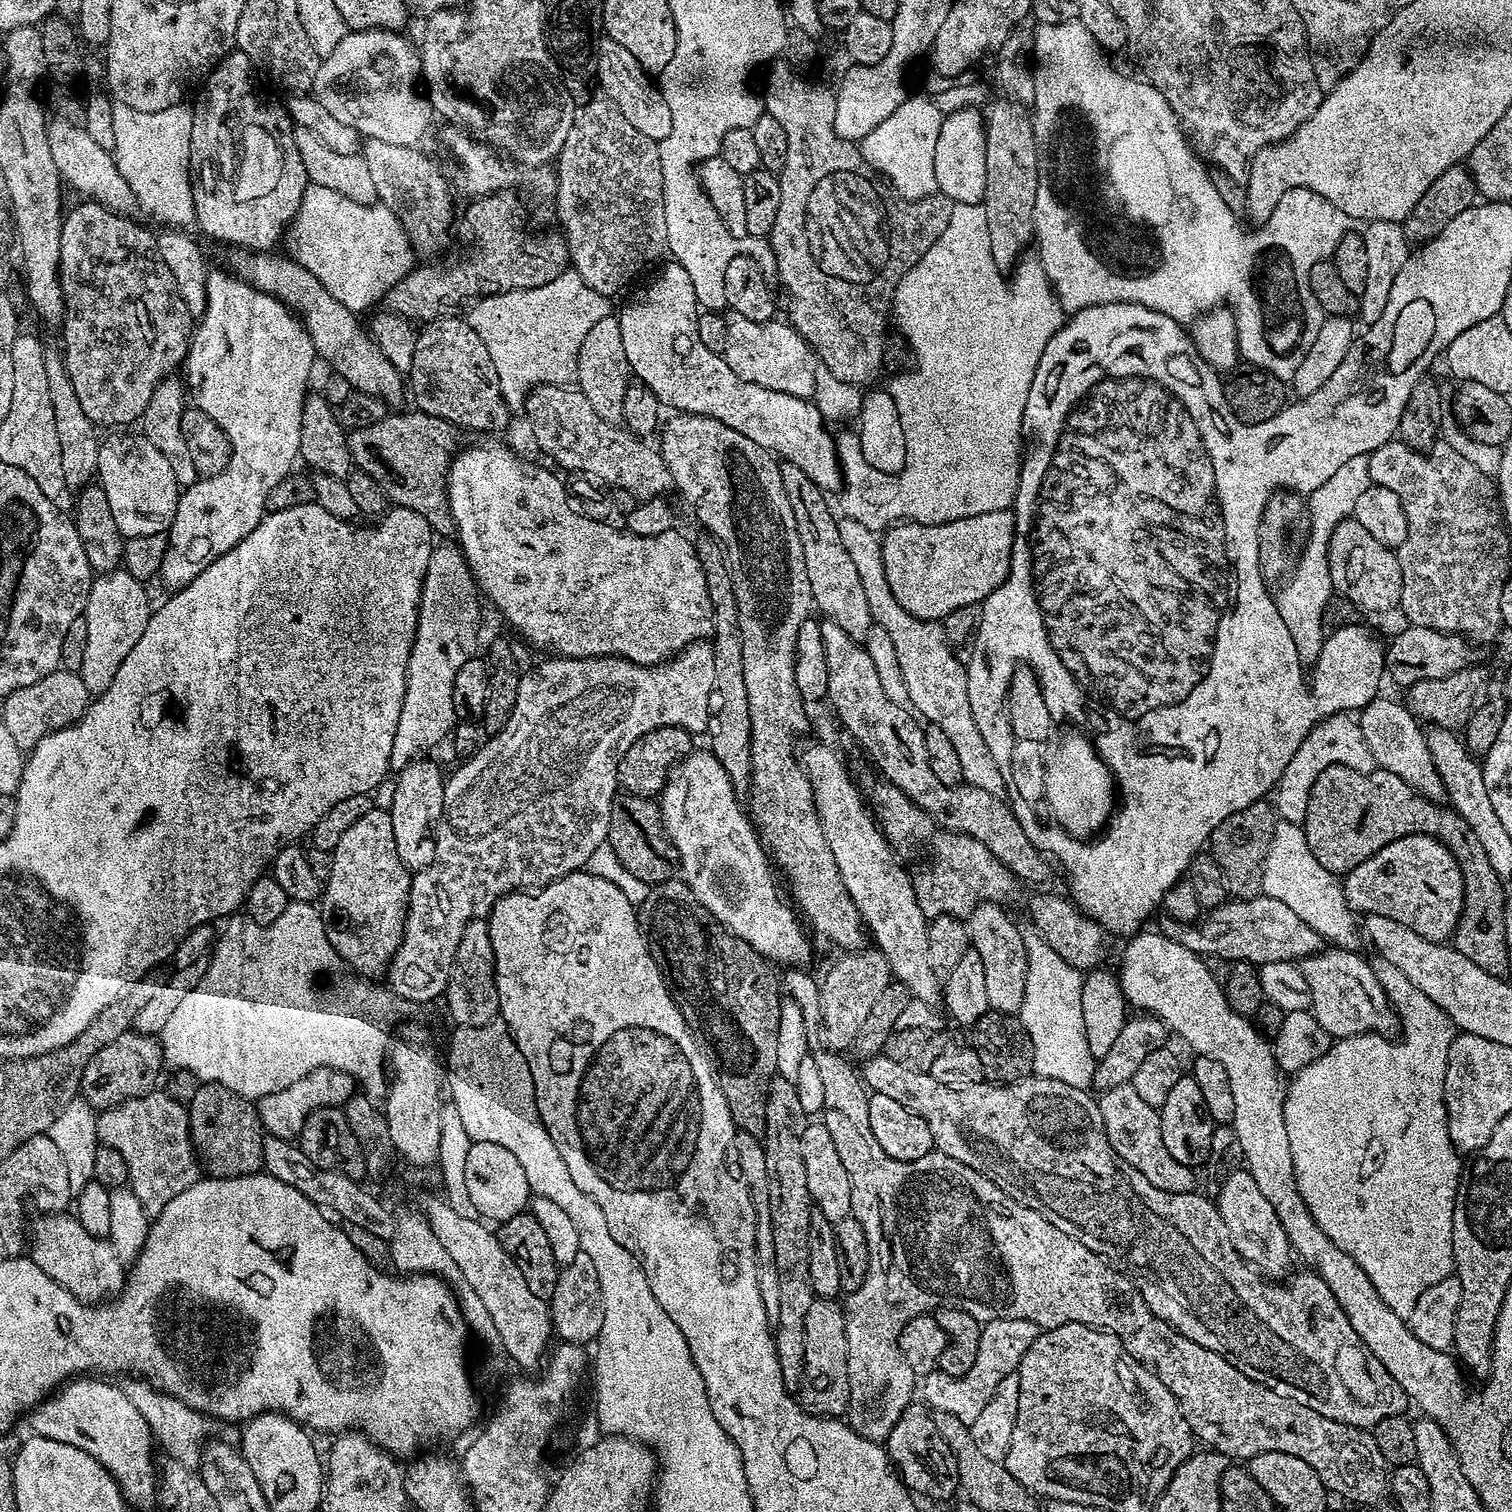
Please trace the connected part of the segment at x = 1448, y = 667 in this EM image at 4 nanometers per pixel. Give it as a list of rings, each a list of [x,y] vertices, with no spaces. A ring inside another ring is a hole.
[[[1417,624],[1404,626],[1404,629],[1393,638],[1387,641],[1386,651],[1384,654],[1384,663],[1386,665],[1387,675],[1392,676],[1392,680],[1396,684],[1404,684],[1403,686],[1411,686],[1422,682],[1423,680],[1433,680],[1434,678],[1446,678],[1452,672],[1461,672],[1463,668],[1475,665],[1476,652],[1471,643],[1462,636],[1456,636],[1452,632],[1439,632],[1433,628],[1423,628]]]

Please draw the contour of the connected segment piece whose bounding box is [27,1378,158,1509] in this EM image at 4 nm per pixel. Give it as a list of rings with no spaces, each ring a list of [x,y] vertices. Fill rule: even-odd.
[[[73,1378],[67,1381],[63,1387],[31,1409],[27,1417],[28,1424],[37,1432],[35,1435],[39,1439],[62,1442],[66,1446],[74,1446],[90,1454],[90,1458],[94,1458],[103,1468],[107,1468],[116,1479],[116,1485],[119,1486],[121,1494],[133,1509],[148,1508],[155,1500],[156,1503],[158,1500],[158,1464],[152,1461],[152,1444],[154,1448],[152,1427],[148,1425],[146,1418],[142,1418],[138,1406],[130,1402],[130,1398],[124,1393],[119,1383],[107,1384],[104,1380],[107,1379]]]

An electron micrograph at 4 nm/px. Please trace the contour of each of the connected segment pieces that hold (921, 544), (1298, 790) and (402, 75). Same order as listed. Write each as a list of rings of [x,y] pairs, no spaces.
[[[1009,509],[978,514],[974,518],[958,518],[945,524],[913,524],[897,522],[883,533],[880,549],[886,582],[900,605],[919,620],[943,621],[954,610],[970,603],[972,588],[991,589],[1008,576],[1012,547],[1016,541],[1016,516]]]
[[[1351,715],[1326,716],[1315,724],[1302,742],[1298,754],[1294,754],[1290,766],[1286,766],[1274,792],[1274,804],[1283,819],[1295,822],[1301,819],[1302,802],[1308,799],[1309,785],[1314,779],[1314,773],[1321,768],[1329,768],[1331,764],[1341,764],[1359,772],[1370,772],[1377,767],[1376,759],[1370,754],[1370,746],[1366,746],[1366,738],[1362,738],[1359,723]]]
[[[361,28],[359,30],[349,31],[347,36],[342,38],[342,42],[338,42],[338,46],[334,46],[334,50],[330,50],[328,56],[323,57],[316,71],[316,76],[312,79],[312,87],[310,89],[311,95],[316,100],[326,106],[334,114],[335,118],[344,122],[346,126],[352,126],[354,130],[360,132],[361,137],[369,140],[381,140],[382,142],[390,142],[390,146],[410,146],[411,148],[417,147],[421,142],[420,139],[428,132],[428,127],[432,124],[434,113],[431,104],[423,95],[420,96],[416,93],[416,80],[421,79],[422,73],[420,70],[420,53],[415,43],[411,44],[406,37],[400,36],[399,31],[389,30],[387,28]]]

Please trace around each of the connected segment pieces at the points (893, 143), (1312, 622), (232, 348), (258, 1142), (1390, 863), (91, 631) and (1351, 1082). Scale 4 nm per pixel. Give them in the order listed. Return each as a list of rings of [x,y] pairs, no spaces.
[[[909,95],[890,118],[859,141],[858,147],[867,164],[899,194],[909,200],[921,200],[937,195],[934,178],[934,146],[938,146],[938,130],[944,116],[932,100]]]
[[[1368,454],[1355,455],[1343,463],[1332,477],[1318,489],[1310,492],[1306,500],[1308,527],[1310,526],[1310,541],[1307,542],[1302,556],[1293,567],[1290,580],[1276,594],[1276,605],[1282,615],[1282,622],[1294,641],[1295,649],[1301,663],[1311,666],[1320,656],[1324,644],[1324,612],[1326,602],[1334,594],[1330,578],[1328,544],[1331,534],[1343,520],[1349,519],[1355,511],[1359,495],[1368,490],[1372,484],[1369,472],[1371,457]]]
[[[209,271],[206,310],[195,325],[182,368],[188,371],[186,392],[191,403],[210,414],[210,418],[222,426],[232,444],[232,457],[228,469],[222,474],[197,479],[180,493],[177,513],[166,533],[166,558],[162,558],[158,577],[159,583],[164,583],[168,590],[179,590],[194,582],[206,566],[236,548],[238,542],[242,542],[242,538],[258,526],[260,519],[266,515],[270,490],[274,490],[274,486],[293,471],[292,463],[297,463],[300,455],[303,404],[310,392],[308,379],[312,376],[312,363],[318,360],[314,342],[310,342],[310,334],[292,309],[278,298],[258,291],[239,275],[231,275]]]
[[[204,1082],[186,1107],[192,1146],[196,1149],[203,1171],[209,1177],[229,1180],[235,1176],[253,1176],[263,1169],[266,1133],[253,1101],[234,1094],[234,1090],[221,1084]]]
[[[1403,836],[1378,850],[1366,862],[1354,866],[1342,880],[1345,902],[1356,914],[1369,912],[1372,918],[1385,916],[1409,927],[1424,939],[1444,942],[1456,931],[1464,906],[1464,876],[1452,851],[1432,836]]]
[[[117,570],[97,575],[92,582],[88,604],[84,607],[86,618],[86,654],[82,654],[82,670],[79,672],[90,694],[105,692],[118,674],[118,666],[126,662],[126,654],[134,650],[150,615],[148,592],[141,581],[129,572]]]
[[[1409,984],[1401,985],[1392,988],[1390,986],[1388,990],[1389,1001],[1395,1008],[1400,1023],[1401,1042],[1392,1042],[1390,1041],[1392,1039],[1380,1034],[1346,1036],[1337,1039],[1320,1057],[1310,1061],[1287,1081],[1284,1094],[1284,1117],[1286,1118],[1286,1138],[1290,1138],[1290,1154],[1296,1171],[1296,1185],[1310,1214],[1316,1219],[1325,1235],[1346,1254],[1352,1256],[1354,1262],[1361,1267],[1366,1278],[1377,1291],[1378,1298],[1394,1314],[1407,1318],[1410,1310],[1414,1310],[1414,1302],[1418,1302],[1422,1290],[1430,1290],[1434,1282],[1442,1282],[1447,1276],[1453,1275],[1456,1267],[1451,1227],[1454,1223],[1455,1202],[1462,1177],[1462,1165],[1460,1166],[1462,1156],[1448,1133],[1447,1108],[1444,1105],[1443,1090],[1447,1054],[1456,1035],[1456,1027],[1445,1012],[1420,990]]]

